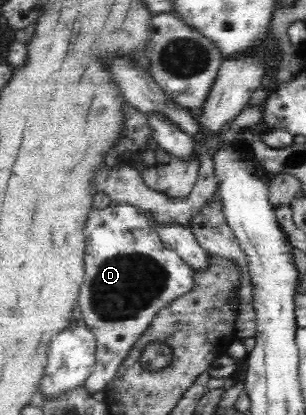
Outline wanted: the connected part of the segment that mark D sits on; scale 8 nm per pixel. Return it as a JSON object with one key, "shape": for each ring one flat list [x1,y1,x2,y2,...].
{"shape":[[111,203,104,209,93,208,88,213,83,232,86,242,84,280,80,285,78,306,83,313,81,323,94,333,96,340,94,371,85,381,86,391,93,397,97,392,105,392,129,351,150,327,156,313,193,289,194,271,161,241,154,222,148,215,129,204]]}

